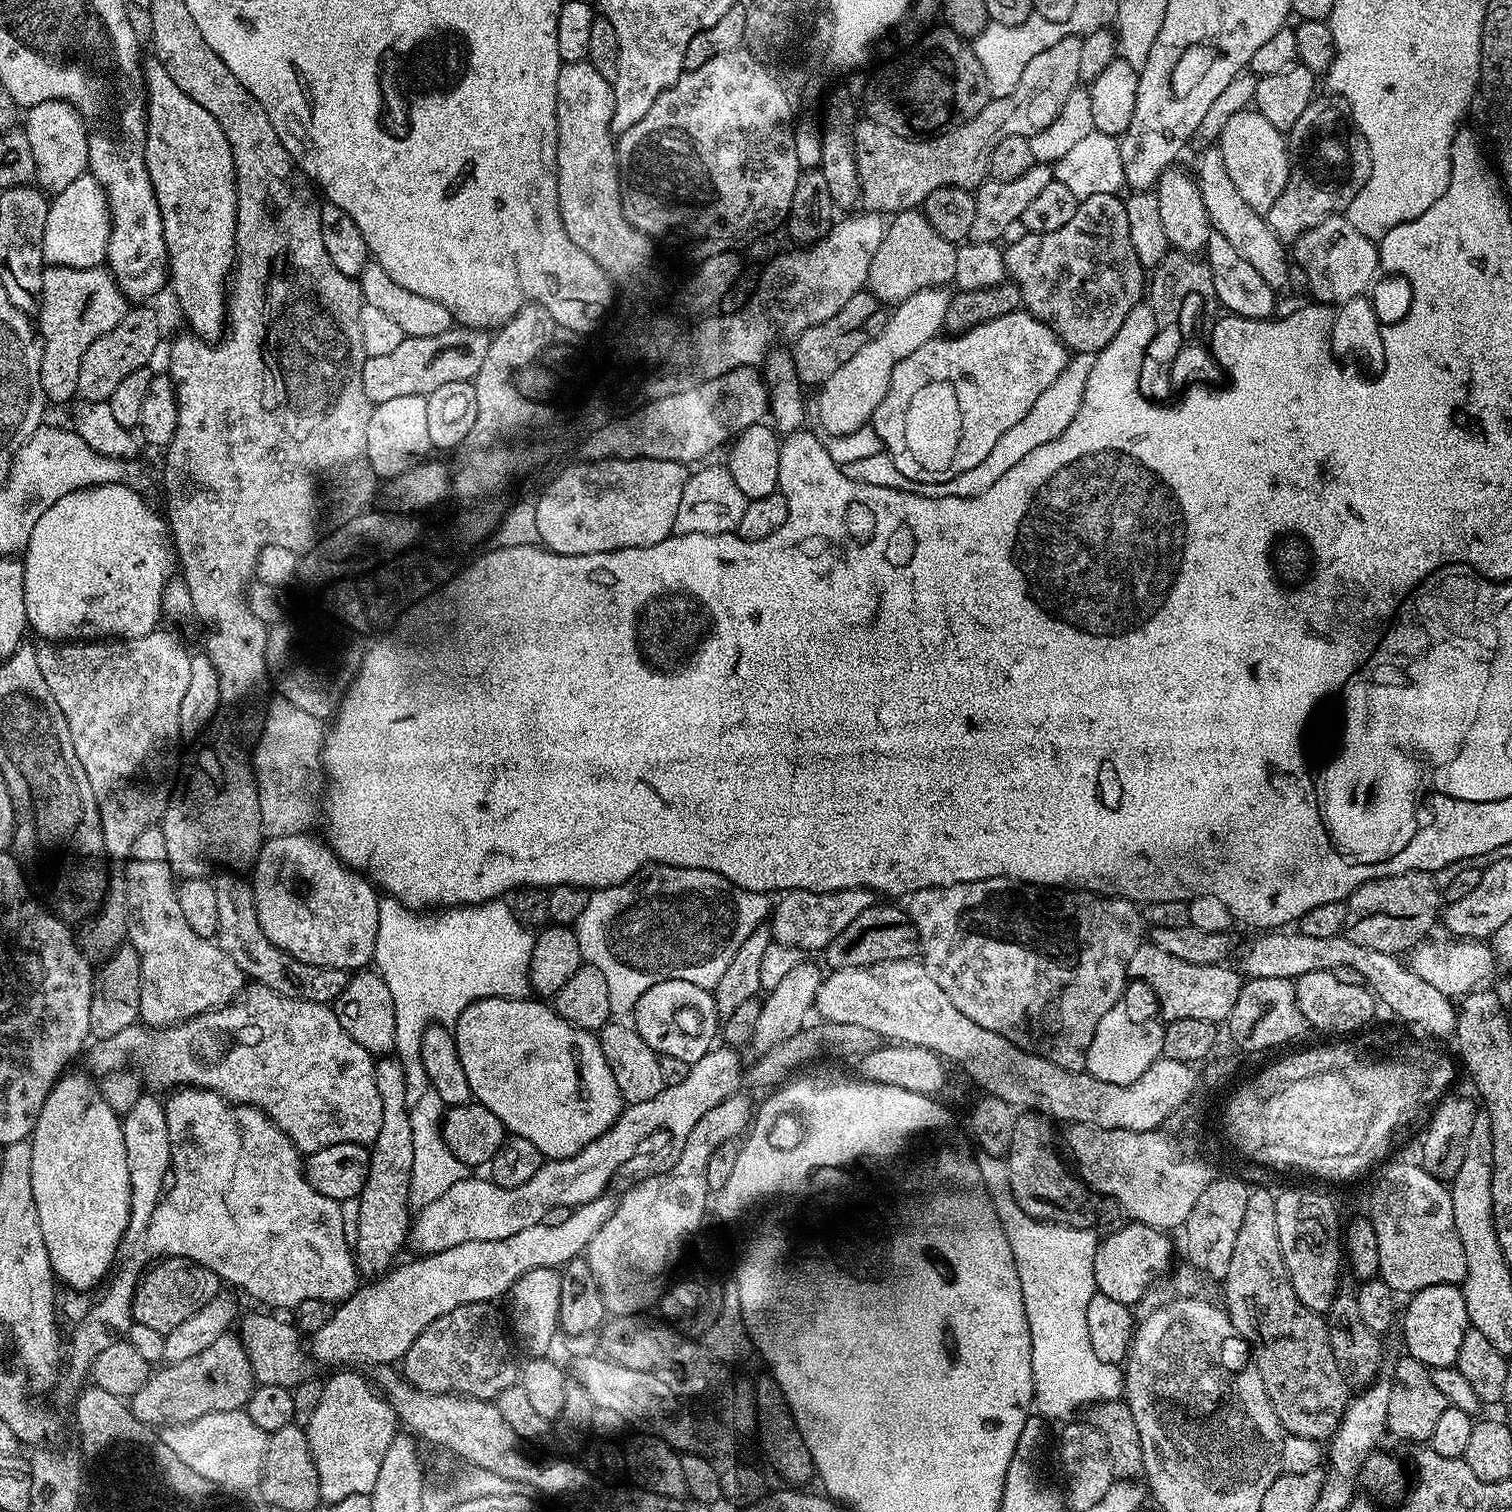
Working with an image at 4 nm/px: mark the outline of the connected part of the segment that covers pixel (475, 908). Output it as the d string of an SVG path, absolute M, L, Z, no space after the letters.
M385 895L378 906L378 942L374 957L375 971L390 986L394 998L394 1055L406 1070L406 1102L412 1105L430 1087L426 1066L420 1061L420 1039L435 1022L440 1026L455 1025L456 1020L474 1002L482 998L505 996L511 1000L527 1000L533 995L530 982L530 954L534 950L534 932L523 924L503 899L484 904L444 906L431 916L428 910L413 910Z

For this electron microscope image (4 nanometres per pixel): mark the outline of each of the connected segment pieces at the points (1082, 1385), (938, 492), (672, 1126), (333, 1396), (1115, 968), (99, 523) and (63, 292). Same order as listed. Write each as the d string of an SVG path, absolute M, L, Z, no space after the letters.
M977 1151L975 1158L994 1210L998 1214L998 1222L1002 1230L1006 1230L1006 1238L1018 1266L1018 1282L1022 1282L1022 1302L1026 1306L1026 1322L1030 1326L1035 1411L1049 1421L1052 1419L1064 1422L1071 1417L1068 1416L1071 1412L1076 1412L1079 1408L1084 1410L1103 1400L1121 1399L1124 1391L1123 1371L1110 1362L1098 1362L1094 1349L1090 1346L1090 1333L1086 1331L1086 1306L1090 1306L1090 1298L1094 1298L1096 1293L1094 1254L1098 1243L1097 1233L1092 1228L1075 1228L1030 1218L1030 1214L1026 1214L1026 1210L1022 1210L1022 1206L1014 1202L1007 1159L982 1151Z
M1077 352L1069 355L1068 364L1062 370L1062 374L1058 374L1058 378L1054 378L1054 382L1050 382L1050 386L1046 386L1046 390L1042 390L1042 394L1038 394L1038 402L1034 402L1030 414L1026 414L1026 418L1022 418L1022 422L1010 426L1010 430L1006 430L1006 434L1002 434L1002 438L998 438L998 442L991 448L990 454L986 454L986 458L982 458L982 462L978 462L978 466L973 466L971 470L965 470L963 474L958 474L946 482L937 484L926 482L928 488L920 488L918 495L937 496L938 498L977 496L990 490L990 486L994 486L994 482L998 482L998 478L1002 478L1002 474L1006 474L1013 466L1018 466L1018 462L1022 462L1022 458L1026 458L1026 454L1030 454L1030 450L1038 450L1038 446L1046 446L1046 442L1054 442L1054 438L1062 435L1066 426L1070 426L1070 422L1074 422L1074 418L1082 406L1082 398L1086 394L1086 382L1090 378L1090 370L1095 361L1095 355L1090 352Z
M732 1046L713 1047L705 1056L698 1058L698 1062L688 1066L682 1082L665 1086L654 1098L646 1098L646 1102L627 1105L610 1130L594 1138L590 1146L578 1150L578 1154L570 1158L548 1160L538 1174L534 1174L530 1182L522 1182L522 1186L503 1188L490 1178L479 1180L472 1175L459 1180L446 1190L446 1194L442 1194L442 1198L434 1198L434 1202L423 1205L417 1211L420 1212L417 1216L415 1213L410 1224L410 1244L417 1248L417 1253L431 1254L450 1250L450 1246L462 1246L462 1242L494 1242L498 1238L510 1238L510 1234L542 1224L542 1217L554 1206L574 1209L605 1195L616 1171L624 1163L625 1167L637 1159L644 1139L645 1143L657 1132L667 1132L672 1138L688 1136L706 1110L714 1110L718 1102L737 1091L740 1056L736 1052L739 1051Z
M356 1378L347 1379L323 1385L322 1402L318 1402L314 1418L310 1418L302 1430L306 1458L314 1478L316 1503L321 1509L335 1510L342 1506L342 1502L346 1502L346 1498L354 1498L354 1494L372 1493L374 1481L378 1479L378 1470L382 1467L382 1458L386 1455L386 1446L390 1446L390 1442L398 1435L396 1411L389 1406L383 1395L371 1383L364 1384Z
M1005 876L986 878L978 882L962 882L941 888L920 888L911 893L906 900L908 919L916 928L918 956L926 966L926 974L938 982L938 987L946 993L946 998L966 1014L978 1026L986 1030L994 1030L994 1034L1002 1034L1014 1046L1038 1054L1058 1066L1071 1072L1085 1071L1086 1054L1090 1050L1090 1042L1094 1038L1094 1030L1098 1030L1098 1022L1102 1022L1102 1014L1121 1003L1120 995L1124 992L1124 983L1129 983L1128 967L1134 950L1142 943L1142 912L1133 901L1122 896L1101 896L1083 890L1045 890L1034 884L1022 884L1019 880L1011 880Z
M123 491L70 496L38 514L34 526L30 526L30 534L26 534L26 546L18 557L22 610L26 610L29 633L37 636L37 641L84 642L96 637L139 637L149 631L153 609L158 603L158 567L152 557L147 518L141 503Z
M45 271L38 282L32 316L36 329L44 340L44 357L40 371L40 394L45 401L64 400L75 393L74 378L78 378L78 362L86 354L86 346L94 342L102 330L111 326L118 315L118 304L105 283L104 276L95 271Z

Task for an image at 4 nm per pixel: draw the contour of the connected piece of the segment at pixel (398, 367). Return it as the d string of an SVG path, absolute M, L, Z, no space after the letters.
M453 326L442 334L430 334L428 338L405 336L391 354L378 354L361 358L356 367L356 384L360 396L370 398L373 406L390 402L390 398L407 396L428 397L438 386L446 382L475 381L478 370L490 350L490 336L479 328Z

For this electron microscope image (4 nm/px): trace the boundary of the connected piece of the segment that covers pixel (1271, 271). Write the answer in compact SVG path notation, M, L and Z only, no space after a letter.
M1212 146L1201 154L1200 165L1194 168L1194 175L1213 229L1234 245L1234 250L1238 250L1238 254L1242 254L1242 258L1250 262L1250 266L1254 266L1258 274L1262 274L1262 279L1271 288L1287 289L1290 256L1289 253L1288 256L1284 253L1285 243L1277 238L1274 230L1270 230L1267 219L1261 213L1250 210L1248 203L1242 199L1242 194L1238 194L1226 171L1226 162L1222 162L1219 147Z

